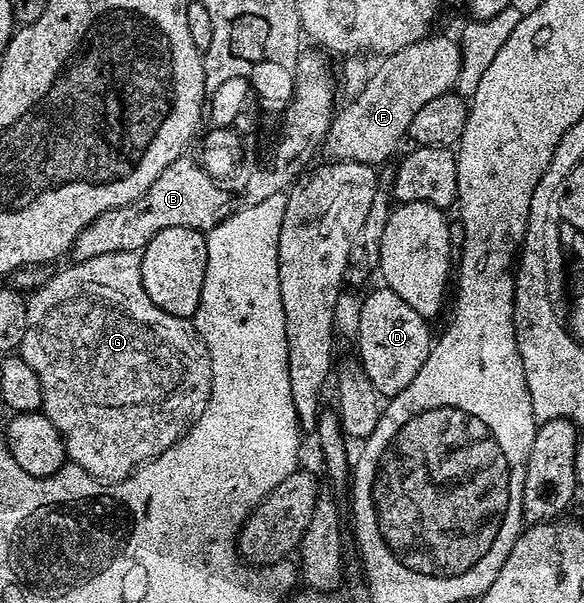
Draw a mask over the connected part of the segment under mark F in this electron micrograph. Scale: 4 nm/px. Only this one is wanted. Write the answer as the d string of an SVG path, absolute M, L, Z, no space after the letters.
M430 34L426 36L425 39L415 42L411 46L403 46L403 50L399 50L395 54L384 57L380 63L381 65L379 65L377 69L374 67L372 71L370 71L369 80L363 86L363 90L356 93L356 95L350 99L353 101L351 101L342 112L340 109L340 111L334 115L331 126L329 127L329 133L327 133L323 141L323 152L326 152L326 154L329 155L326 157L332 158L334 161L354 160L357 163L380 166L379 164L383 163L384 160L400 146L401 139L404 141L406 137L408 137L411 118L415 118L415 113L427 102L431 102L431 98L439 98L439 94L454 91L457 79L459 78L459 70L461 69L461 45L456 39L454 39L454 37L452 40L449 36L436 36L436 34Z

